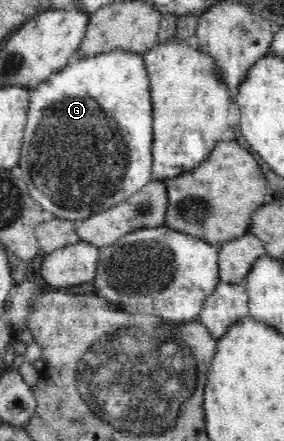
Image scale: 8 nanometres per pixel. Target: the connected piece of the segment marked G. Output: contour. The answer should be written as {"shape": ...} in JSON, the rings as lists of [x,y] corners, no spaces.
{"shape":[[[116,49],[94,56],[72,55],[64,68],[50,75],[43,83],[38,84],[29,94],[29,107],[27,110],[27,124],[24,128],[20,168],[24,170],[24,180],[28,184],[29,194],[40,204],[45,212],[52,217],[66,220],[81,221],[90,216],[104,212],[109,208],[122,203],[128,197],[139,192],[146,184],[153,181],[152,177],[152,146],[153,146],[153,119],[152,99],[150,98],[150,85],[143,55]]]}

